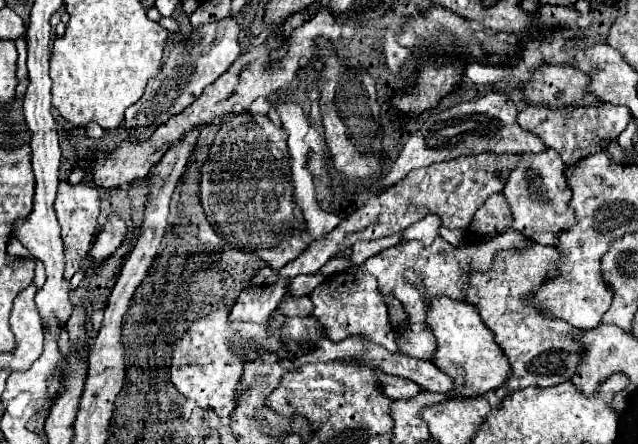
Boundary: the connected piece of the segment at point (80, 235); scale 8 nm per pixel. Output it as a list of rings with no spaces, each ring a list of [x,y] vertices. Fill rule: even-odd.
[[[60,182],[58,186],[58,196],[54,202],[56,208],[56,216],[58,216],[58,224],[60,224],[60,236],[64,240],[64,254],[66,254],[66,270],[64,270],[64,278],[72,278],[76,274],[76,270],[80,268],[82,260],[86,258],[96,228],[98,228],[98,214],[100,214],[100,198],[98,198],[98,190],[96,186],[88,186],[88,184],[68,184],[68,182]]]

